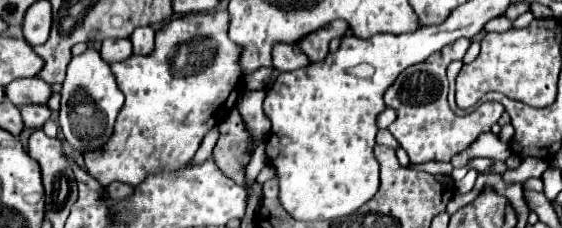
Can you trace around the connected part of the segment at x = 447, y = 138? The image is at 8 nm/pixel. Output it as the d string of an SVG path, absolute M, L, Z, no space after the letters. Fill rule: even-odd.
M458 39L452 47L432 53L424 63L418 63L410 69L404 69L394 85L386 89L384 101L388 107L396 111L396 121L388 127L400 147L408 153L410 163L426 163L426 161L450 161L456 153L464 151L472 145L482 133L488 133L496 119L502 115L502 107L496 109L494 101L480 105L474 113L466 117L454 115L448 105L448 77L446 67L462 59L466 49L470 47L470 39Z

